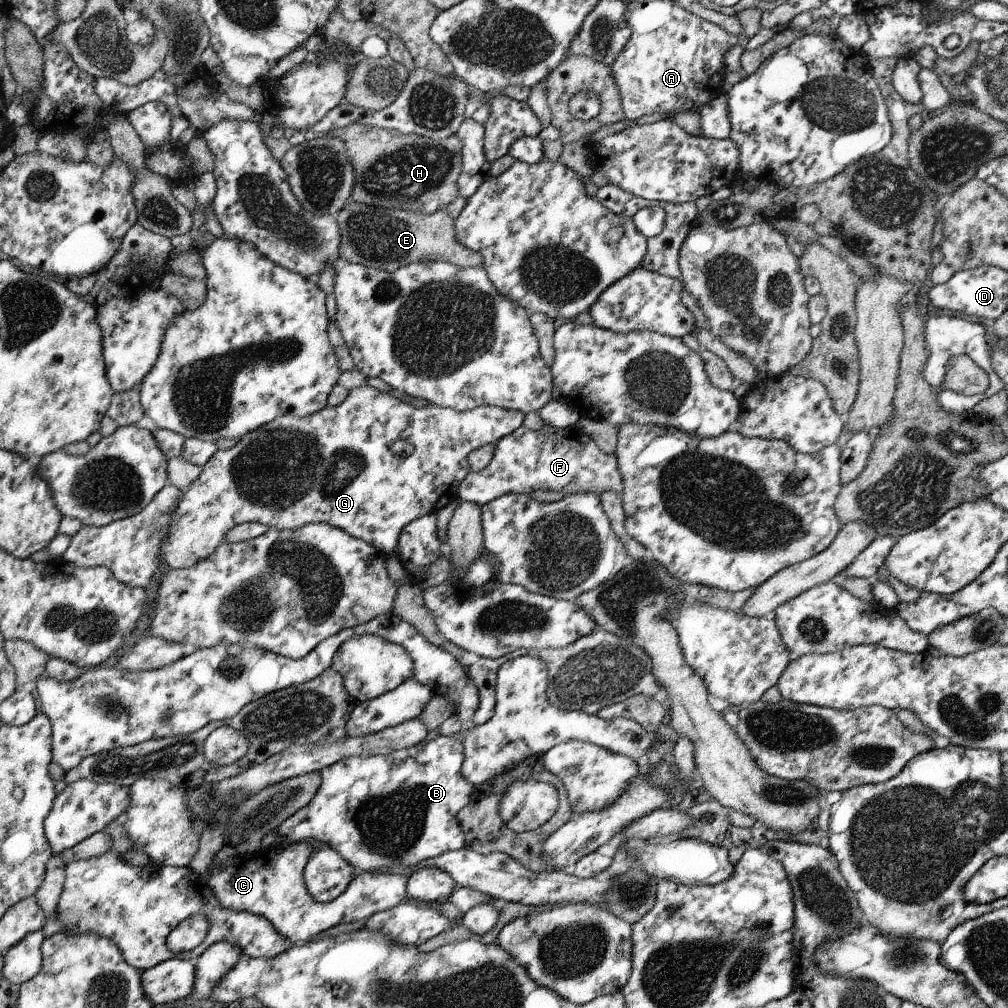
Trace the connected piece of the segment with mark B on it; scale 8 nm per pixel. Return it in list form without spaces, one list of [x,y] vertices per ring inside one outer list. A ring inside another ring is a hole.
[[[440,735],[408,749],[373,757],[348,757],[321,770],[321,785],[314,798],[275,829],[286,843],[322,841],[330,844],[356,871],[375,871],[394,866],[416,870],[422,861],[465,847],[457,814],[471,799],[475,787],[461,773],[464,747],[460,736]]]

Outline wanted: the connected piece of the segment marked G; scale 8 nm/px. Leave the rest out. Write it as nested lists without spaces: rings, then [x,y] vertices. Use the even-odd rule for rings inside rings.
[[[366,384],[349,390],[349,396],[341,404],[325,406],[319,413],[314,413],[312,416],[300,418],[290,413],[275,418],[274,421],[270,421],[267,425],[262,425],[259,429],[253,430],[244,437],[240,437],[232,448],[217,450],[215,456],[206,465],[202,466],[203,469],[200,476],[184,492],[182,500],[178,504],[178,510],[176,510],[176,514],[172,518],[170,536],[162,544],[162,559],[172,569],[183,569],[199,564],[206,557],[211,557],[211,554],[215,553],[218,546],[226,540],[228,532],[234,529],[236,525],[242,523],[262,523],[269,526],[269,528],[274,527],[279,531],[302,529],[303,526],[310,523],[328,523],[330,526],[340,527],[350,536],[362,539],[378,550],[392,555],[395,552],[398,537],[407,524],[425,514],[437,513],[444,506],[448,506],[450,502],[459,499],[457,494],[460,483],[471,471],[467,456],[477,448],[487,444],[495,445],[501,438],[508,436],[512,431],[523,425],[524,416],[525,414],[518,411],[506,410],[492,405],[482,405],[465,411],[457,411],[430,404],[416,408]]]

